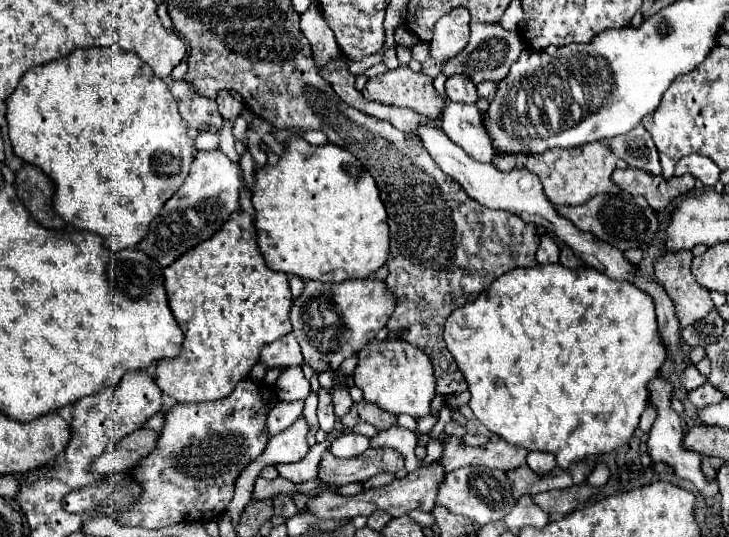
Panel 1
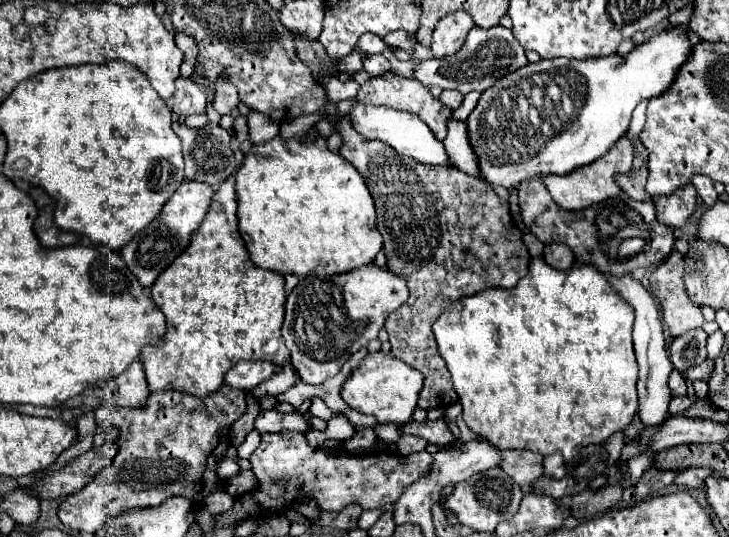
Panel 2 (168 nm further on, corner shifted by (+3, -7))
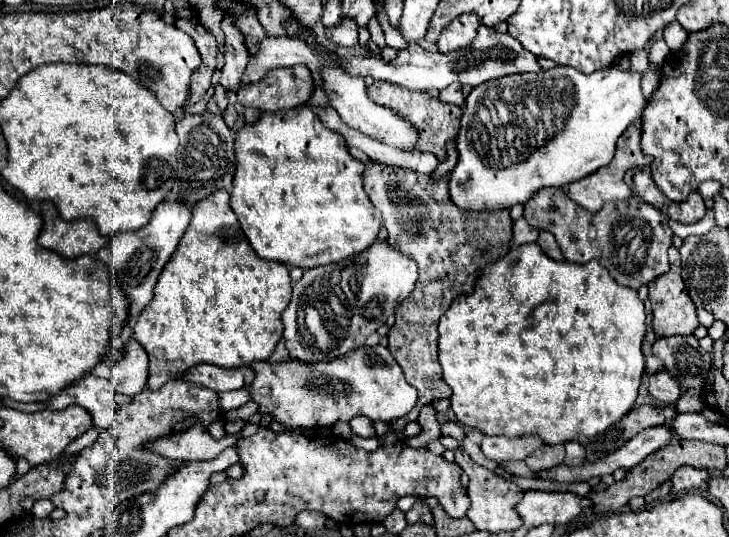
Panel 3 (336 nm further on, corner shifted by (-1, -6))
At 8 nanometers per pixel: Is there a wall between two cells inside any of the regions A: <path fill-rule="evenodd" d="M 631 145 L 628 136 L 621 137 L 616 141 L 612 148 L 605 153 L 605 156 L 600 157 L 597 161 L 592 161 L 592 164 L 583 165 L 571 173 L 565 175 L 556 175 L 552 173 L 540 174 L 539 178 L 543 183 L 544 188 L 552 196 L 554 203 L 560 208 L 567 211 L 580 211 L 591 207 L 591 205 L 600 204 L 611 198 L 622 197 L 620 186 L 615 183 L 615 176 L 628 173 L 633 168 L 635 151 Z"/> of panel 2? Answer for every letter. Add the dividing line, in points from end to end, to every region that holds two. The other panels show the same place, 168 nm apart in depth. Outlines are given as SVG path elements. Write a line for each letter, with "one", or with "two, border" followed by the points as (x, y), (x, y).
A: one

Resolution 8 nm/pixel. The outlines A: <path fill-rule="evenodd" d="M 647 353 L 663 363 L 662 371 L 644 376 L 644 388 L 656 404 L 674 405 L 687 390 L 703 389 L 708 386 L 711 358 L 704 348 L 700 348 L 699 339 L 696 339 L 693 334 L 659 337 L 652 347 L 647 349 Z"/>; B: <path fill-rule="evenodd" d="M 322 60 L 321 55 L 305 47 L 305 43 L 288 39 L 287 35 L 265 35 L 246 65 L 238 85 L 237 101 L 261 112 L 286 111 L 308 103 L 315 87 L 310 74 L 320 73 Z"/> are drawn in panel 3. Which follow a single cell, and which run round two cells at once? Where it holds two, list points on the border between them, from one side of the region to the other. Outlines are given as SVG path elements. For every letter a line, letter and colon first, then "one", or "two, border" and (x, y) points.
A: two, border (663, 370), (675, 381), (681, 393)
B: two, border (311, 71), (302, 64), (278, 67), (258, 82), (238, 90)

